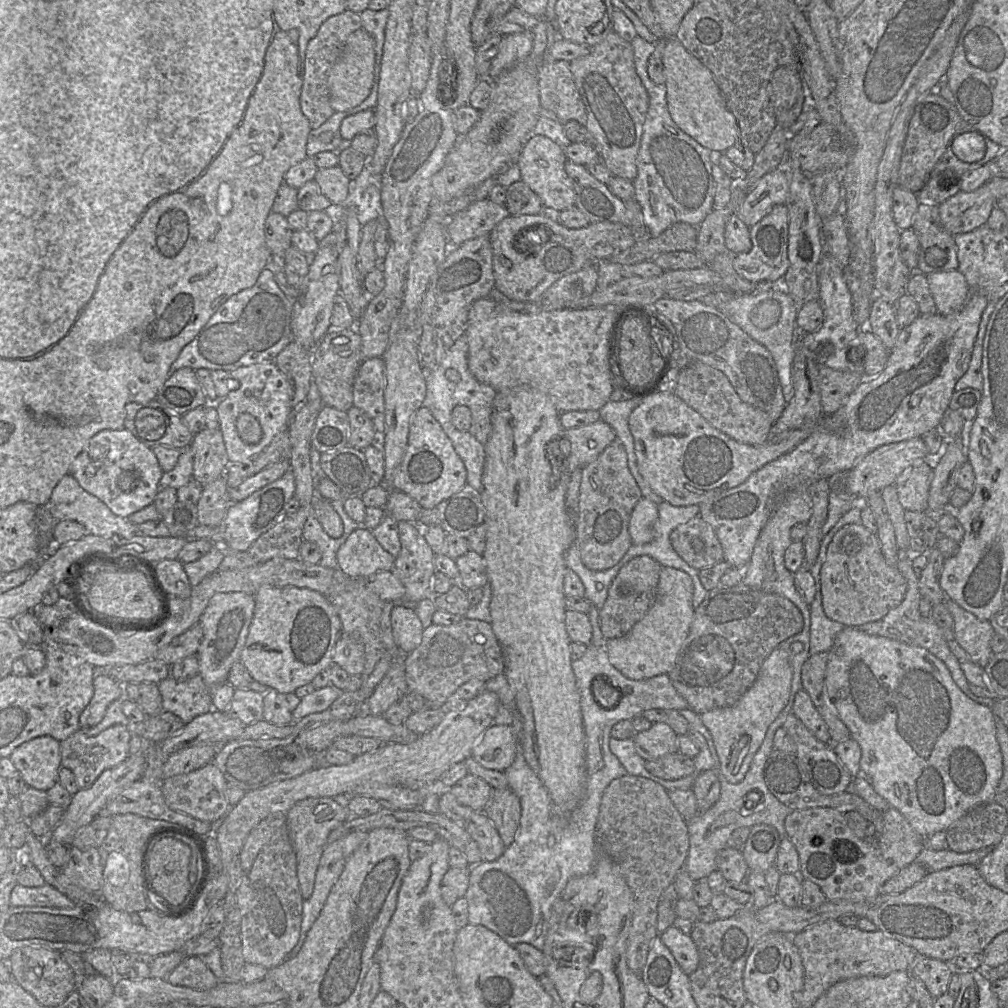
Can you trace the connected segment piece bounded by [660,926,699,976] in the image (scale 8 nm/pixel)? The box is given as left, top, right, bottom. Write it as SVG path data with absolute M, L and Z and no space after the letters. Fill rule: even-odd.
M675 926L669 927L660 935L685 974L691 975L698 967L698 948L690 935L683 933Z

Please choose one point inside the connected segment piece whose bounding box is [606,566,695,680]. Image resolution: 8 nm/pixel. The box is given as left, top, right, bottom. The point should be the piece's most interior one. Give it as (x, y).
(651, 647)

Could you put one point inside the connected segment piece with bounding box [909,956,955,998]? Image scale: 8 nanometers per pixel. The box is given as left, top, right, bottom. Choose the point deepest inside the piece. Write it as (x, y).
(935, 973)

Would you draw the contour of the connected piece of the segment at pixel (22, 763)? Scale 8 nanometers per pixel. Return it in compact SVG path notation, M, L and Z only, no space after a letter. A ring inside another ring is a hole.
M51 736L35 737L18 746L10 759L29 787L48 791L58 782L60 742Z

